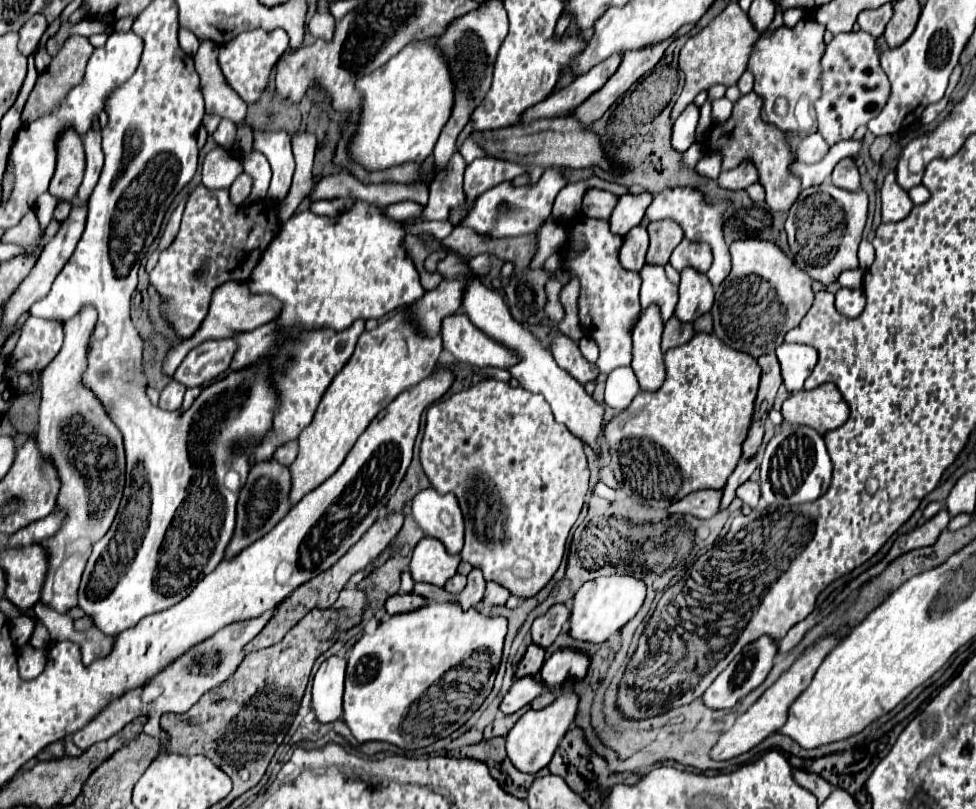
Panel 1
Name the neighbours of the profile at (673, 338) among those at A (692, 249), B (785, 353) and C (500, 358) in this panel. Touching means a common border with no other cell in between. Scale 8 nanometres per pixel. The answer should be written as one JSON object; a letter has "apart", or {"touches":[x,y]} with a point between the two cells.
{"A":"apart","B":"apart","C":"apart"}

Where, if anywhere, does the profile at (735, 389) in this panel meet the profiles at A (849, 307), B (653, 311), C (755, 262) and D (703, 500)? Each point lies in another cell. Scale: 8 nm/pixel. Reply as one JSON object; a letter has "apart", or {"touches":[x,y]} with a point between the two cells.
{"A":"apart","B":{"touches":[663,380]},"C":{"touches":[733,347]},"D":{"touches":[693,492]}}

